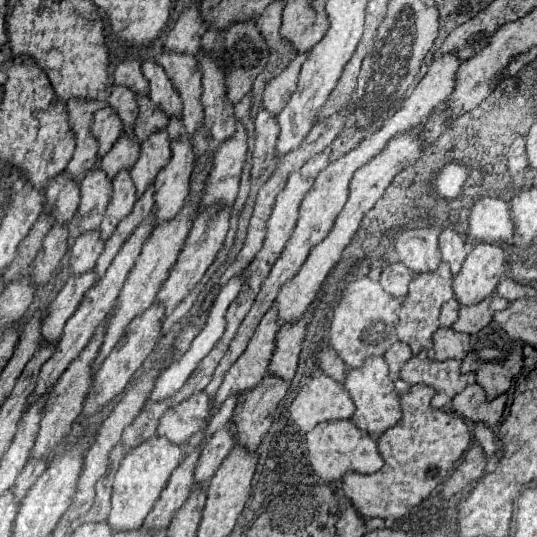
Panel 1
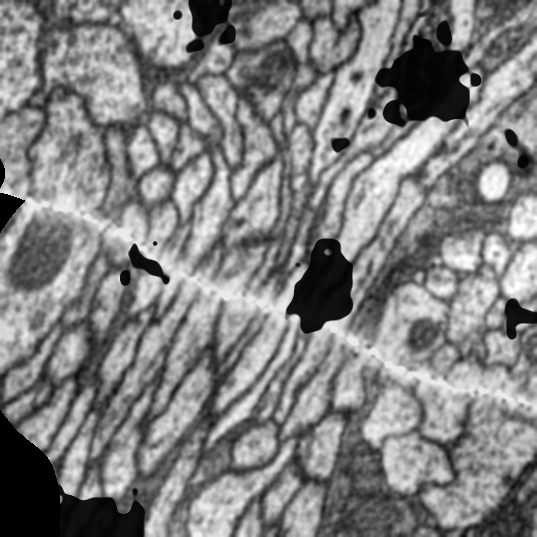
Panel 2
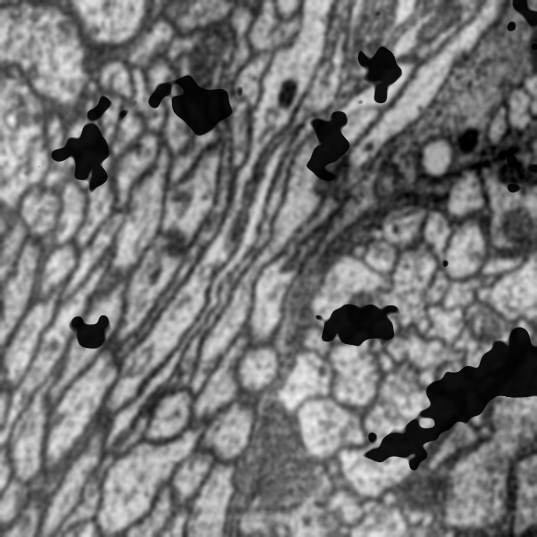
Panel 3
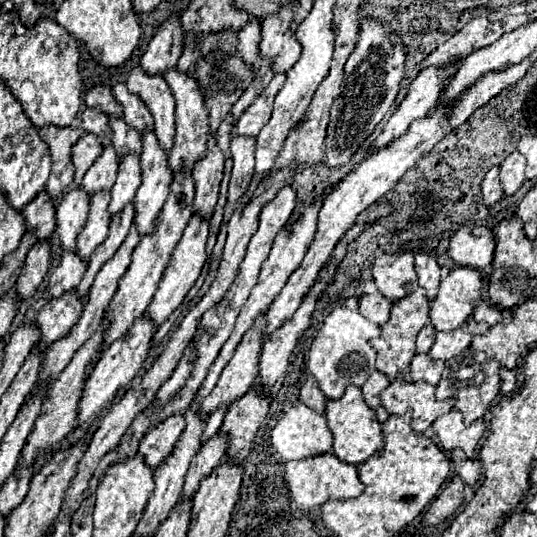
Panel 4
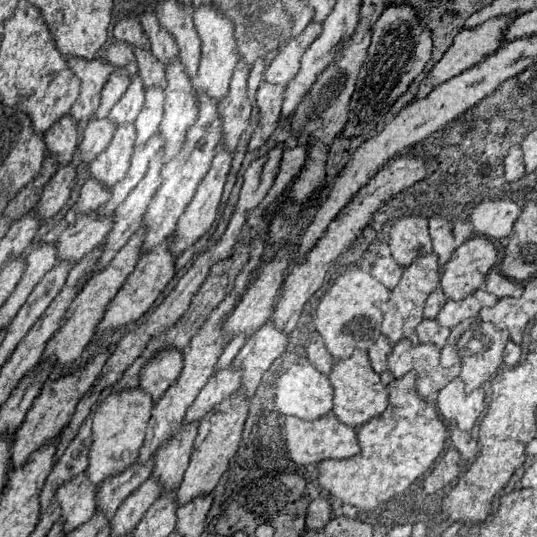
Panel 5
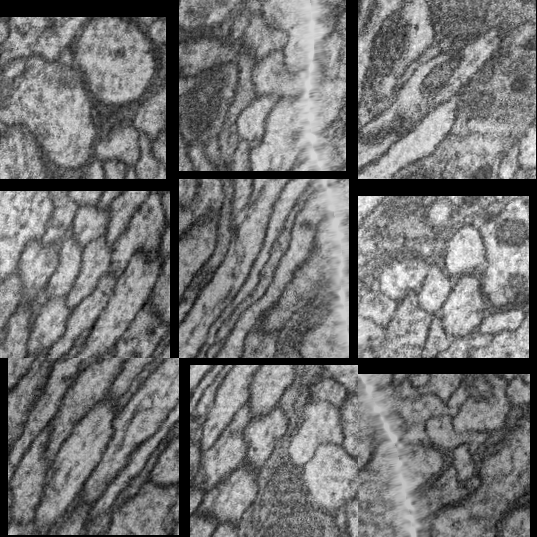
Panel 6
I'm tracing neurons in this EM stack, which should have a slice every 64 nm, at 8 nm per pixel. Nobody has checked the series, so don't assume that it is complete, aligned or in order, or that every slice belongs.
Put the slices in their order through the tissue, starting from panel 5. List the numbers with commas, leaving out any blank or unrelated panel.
5, 4, 1, 2, 3, 6

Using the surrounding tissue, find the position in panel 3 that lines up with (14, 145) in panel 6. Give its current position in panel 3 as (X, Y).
(9, 96)

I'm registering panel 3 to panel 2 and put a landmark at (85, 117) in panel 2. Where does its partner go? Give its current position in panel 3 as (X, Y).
(28, 87)

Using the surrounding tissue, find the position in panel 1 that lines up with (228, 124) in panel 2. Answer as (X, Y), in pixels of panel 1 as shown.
(190, 109)

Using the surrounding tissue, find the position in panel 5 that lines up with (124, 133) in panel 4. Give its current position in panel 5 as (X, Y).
(151, 74)

